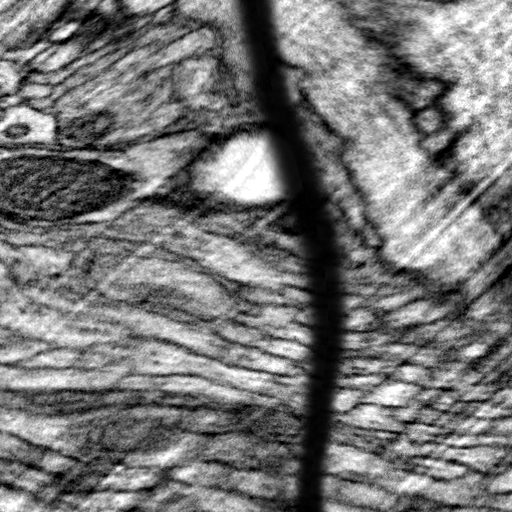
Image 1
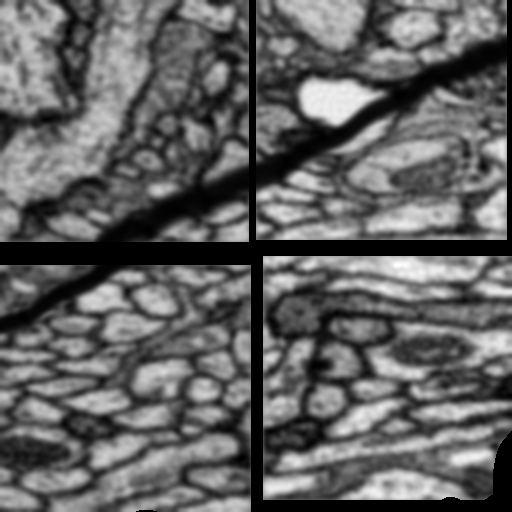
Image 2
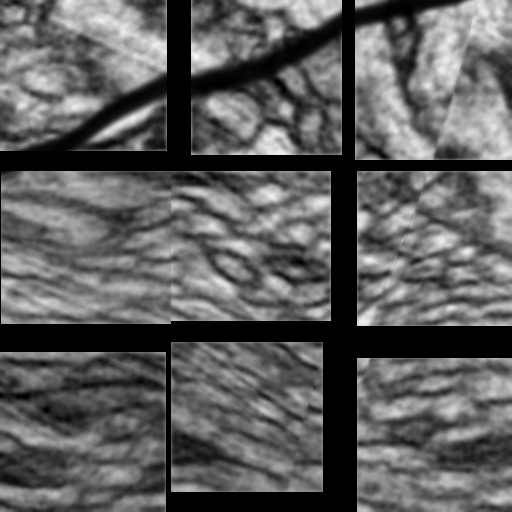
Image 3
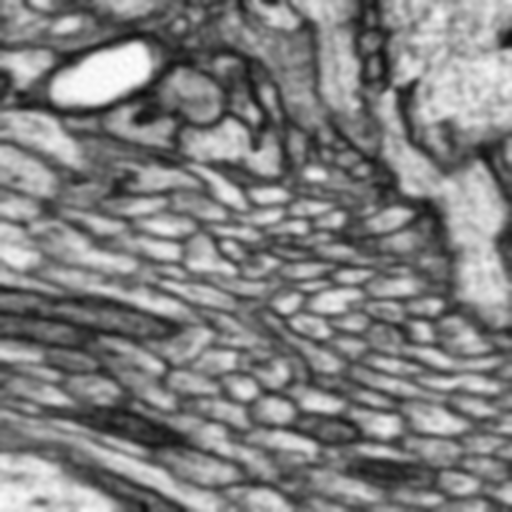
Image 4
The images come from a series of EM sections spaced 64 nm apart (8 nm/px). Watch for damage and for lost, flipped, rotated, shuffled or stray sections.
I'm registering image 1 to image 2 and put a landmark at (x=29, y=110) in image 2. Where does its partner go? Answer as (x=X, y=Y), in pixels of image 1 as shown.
(x=479, y=193)

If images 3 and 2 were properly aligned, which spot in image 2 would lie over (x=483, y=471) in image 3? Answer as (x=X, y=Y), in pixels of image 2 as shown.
(x=41, y=471)

